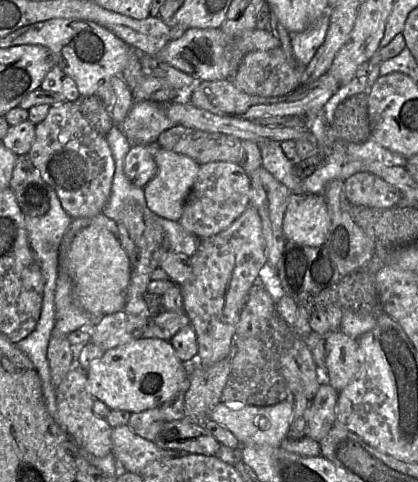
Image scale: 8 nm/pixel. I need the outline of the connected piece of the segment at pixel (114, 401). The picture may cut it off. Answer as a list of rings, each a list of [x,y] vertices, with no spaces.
[[[137,338],[110,348],[100,358],[91,361],[86,374],[94,399],[101,400],[111,410],[126,410],[130,413],[159,407],[171,400],[179,390],[186,392],[189,386],[185,364],[176,356],[170,341],[159,338]]]

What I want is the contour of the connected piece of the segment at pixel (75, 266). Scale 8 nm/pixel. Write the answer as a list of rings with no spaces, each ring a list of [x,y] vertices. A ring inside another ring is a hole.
[[[87,226],[75,235],[67,249],[61,249],[60,245],[59,265],[71,278],[74,299],[83,310],[96,318],[124,310],[130,260],[118,238],[106,228]]]

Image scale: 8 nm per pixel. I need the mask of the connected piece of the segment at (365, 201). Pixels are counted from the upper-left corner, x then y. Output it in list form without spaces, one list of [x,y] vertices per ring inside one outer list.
[[[371,173],[353,174],[343,184],[345,196],[351,205],[389,208],[396,206],[402,199],[399,189]]]

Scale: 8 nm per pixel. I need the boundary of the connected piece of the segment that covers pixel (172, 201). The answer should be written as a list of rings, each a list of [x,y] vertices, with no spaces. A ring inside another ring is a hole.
[[[156,142],[147,146],[155,160],[157,171],[143,187],[146,205],[150,211],[162,218],[179,221],[185,200],[197,177],[200,165],[188,156],[160,147]]]

